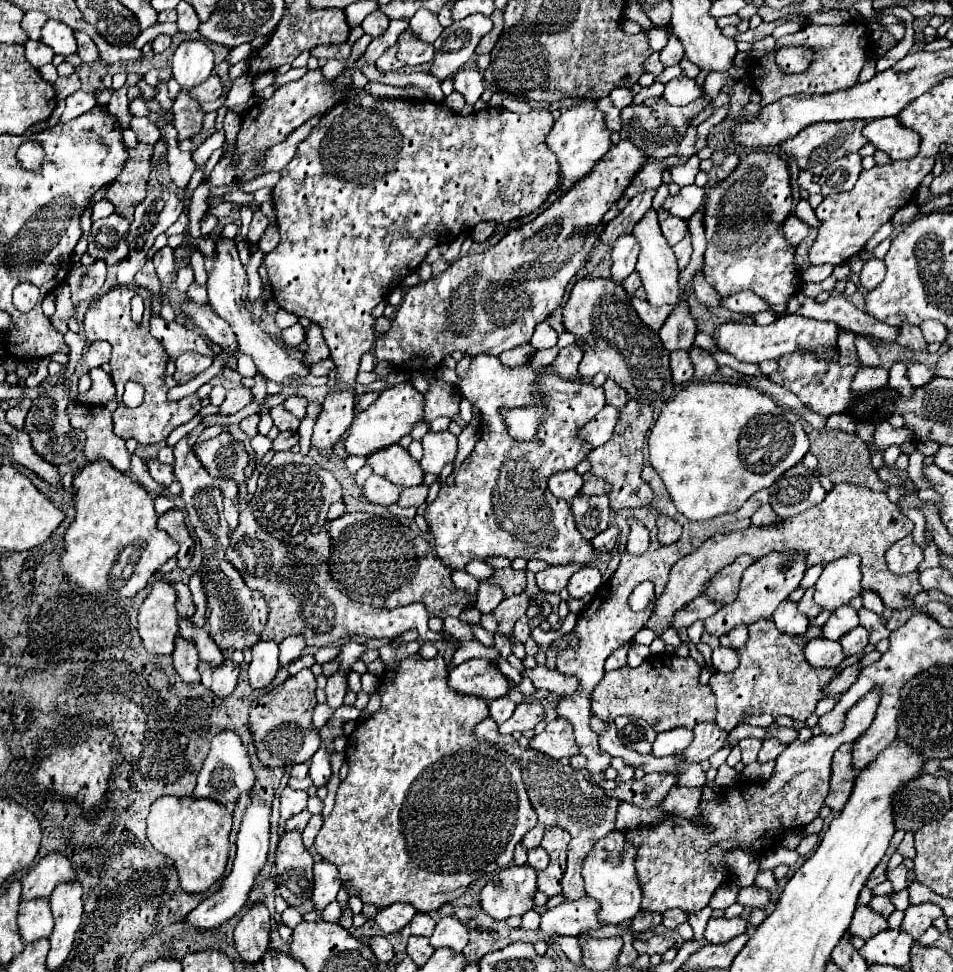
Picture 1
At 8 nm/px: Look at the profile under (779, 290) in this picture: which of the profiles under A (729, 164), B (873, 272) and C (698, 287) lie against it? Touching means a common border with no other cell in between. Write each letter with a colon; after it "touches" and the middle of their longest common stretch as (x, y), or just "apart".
A: touches (731, 173)
B: apart
C: touches (711, 285)

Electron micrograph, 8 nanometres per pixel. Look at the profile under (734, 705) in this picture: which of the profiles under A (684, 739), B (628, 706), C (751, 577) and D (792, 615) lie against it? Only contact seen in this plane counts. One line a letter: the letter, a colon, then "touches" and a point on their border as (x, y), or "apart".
A: apart
B: touches (715, 700)
C: touches (760, 618)
D: touches (786, 632)

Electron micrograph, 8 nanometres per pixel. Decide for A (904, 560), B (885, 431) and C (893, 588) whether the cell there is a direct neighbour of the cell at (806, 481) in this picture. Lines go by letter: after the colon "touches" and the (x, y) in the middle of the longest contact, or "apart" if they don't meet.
A: apart
B: apart
C: touches (805, 510)

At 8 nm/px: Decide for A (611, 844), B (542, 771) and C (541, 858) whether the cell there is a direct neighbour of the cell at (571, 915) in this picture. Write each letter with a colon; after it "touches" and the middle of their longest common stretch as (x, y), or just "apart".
A: touches (597, 908)
B: touches (575, 899)
C: apart

